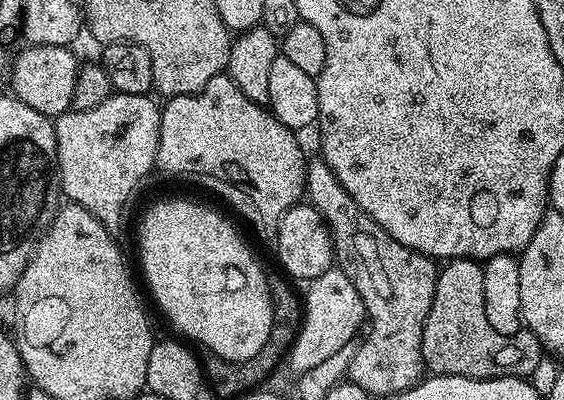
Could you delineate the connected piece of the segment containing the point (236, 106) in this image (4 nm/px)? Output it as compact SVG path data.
M227 73L214 76L206 88L196 94L183 94L167 99L160 112L160 143L156 153L156 166L168 174L205 174L220 182L229 182L232 191L228 198L240 209L240 214L256 229L260 238L275 239L280 217L305 197L304 171L306 157L295 133L286 129L272 111L254 104L242 96L242 88L234 84Z

